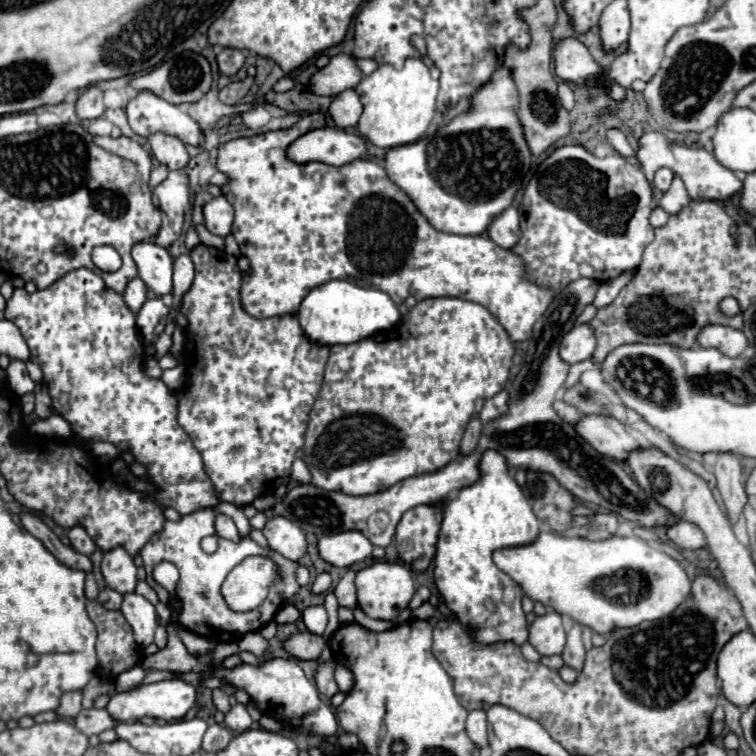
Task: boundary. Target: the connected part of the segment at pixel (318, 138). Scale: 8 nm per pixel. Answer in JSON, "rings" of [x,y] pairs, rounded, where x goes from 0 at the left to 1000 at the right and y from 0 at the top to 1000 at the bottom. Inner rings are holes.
{"rings":[[[429,168],[399,179],[381,194],[381,208],[392,216],[423,213],[434,218],[455,218],[484,202],[484,187],[476,179],[455,176],[444,168]]]}

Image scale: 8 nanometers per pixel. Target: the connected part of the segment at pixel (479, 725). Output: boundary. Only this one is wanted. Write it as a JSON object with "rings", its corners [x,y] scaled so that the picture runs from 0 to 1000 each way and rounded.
{"rings":[[[632,938],[624,940],[616,951],[616,970],[619,975],[632,985],[632,988],[643,988],[646,985],[646,975],[643,975],[643,940]]]}

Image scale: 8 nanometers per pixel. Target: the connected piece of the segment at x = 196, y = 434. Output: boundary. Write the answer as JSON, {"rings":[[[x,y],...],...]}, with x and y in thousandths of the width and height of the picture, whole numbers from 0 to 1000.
{"rings":[[[265,321],[251,332],[251,340],[257,345],[259,364],[238,403],[238,414],[249,422],[241,462],[249,515],[235,525],[235,560],[267,602],[270,620],[275,623],[291,660],[323,671],[349,649],[362,649],[368,642],[384,636],[386,612],[402,589],[410,541],[423,520],[437,456],[410,451],[394,422],[386,417],[360,422],[331,419],[317,401],[315,382],[320,361],[310,337]]]}

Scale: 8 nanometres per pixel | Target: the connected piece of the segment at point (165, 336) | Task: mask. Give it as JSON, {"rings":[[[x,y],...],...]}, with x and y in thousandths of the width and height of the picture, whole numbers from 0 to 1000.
{"rings":[[[222,422],[216,440],[209,444],[206,452],[204,454],[206,475],[212,475],[225,464],[230,435],[230,426]]]}

